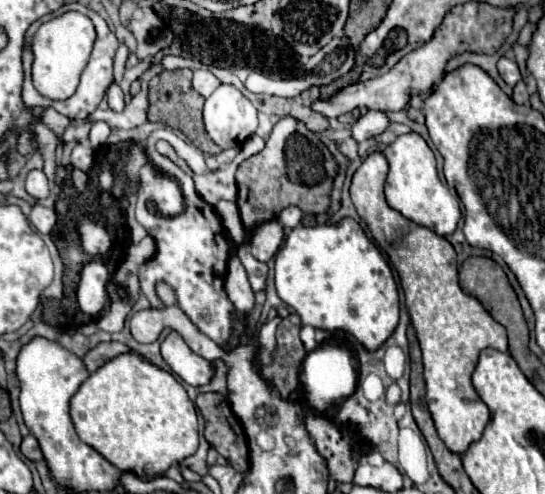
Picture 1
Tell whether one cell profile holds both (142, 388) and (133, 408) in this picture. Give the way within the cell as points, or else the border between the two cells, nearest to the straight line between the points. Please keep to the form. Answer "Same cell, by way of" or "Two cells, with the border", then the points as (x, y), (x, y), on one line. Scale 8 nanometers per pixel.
Same cell, by way of (145, 401)

